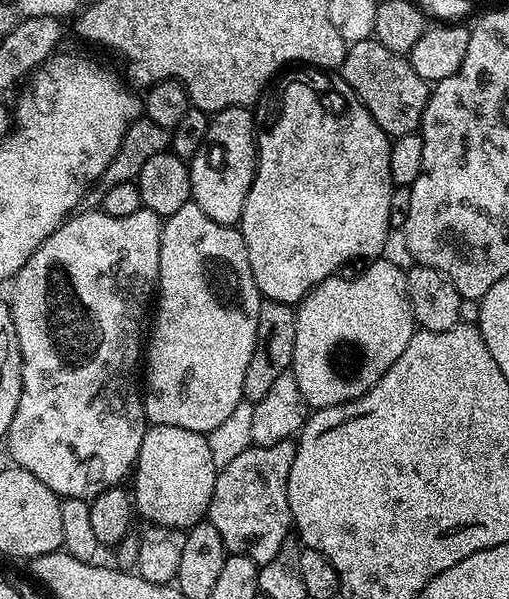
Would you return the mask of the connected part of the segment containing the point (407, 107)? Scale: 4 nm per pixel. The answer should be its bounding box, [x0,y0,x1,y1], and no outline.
[339,39,431,139]

